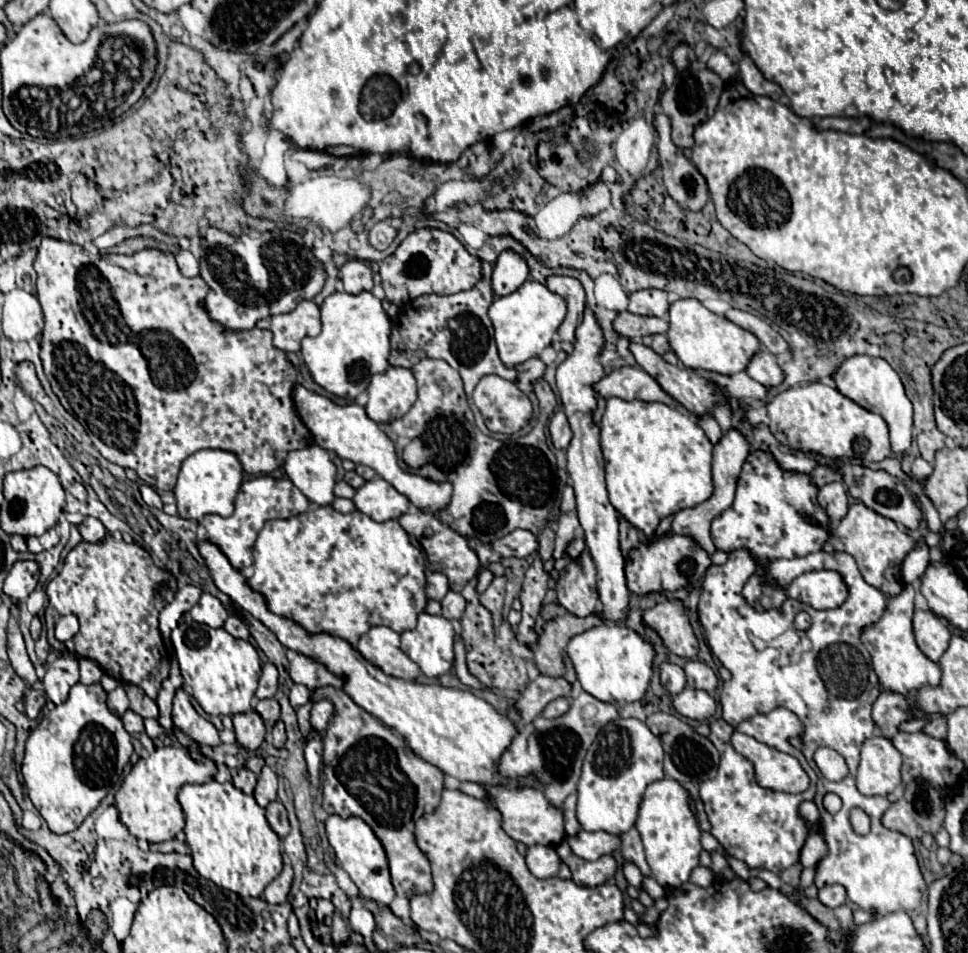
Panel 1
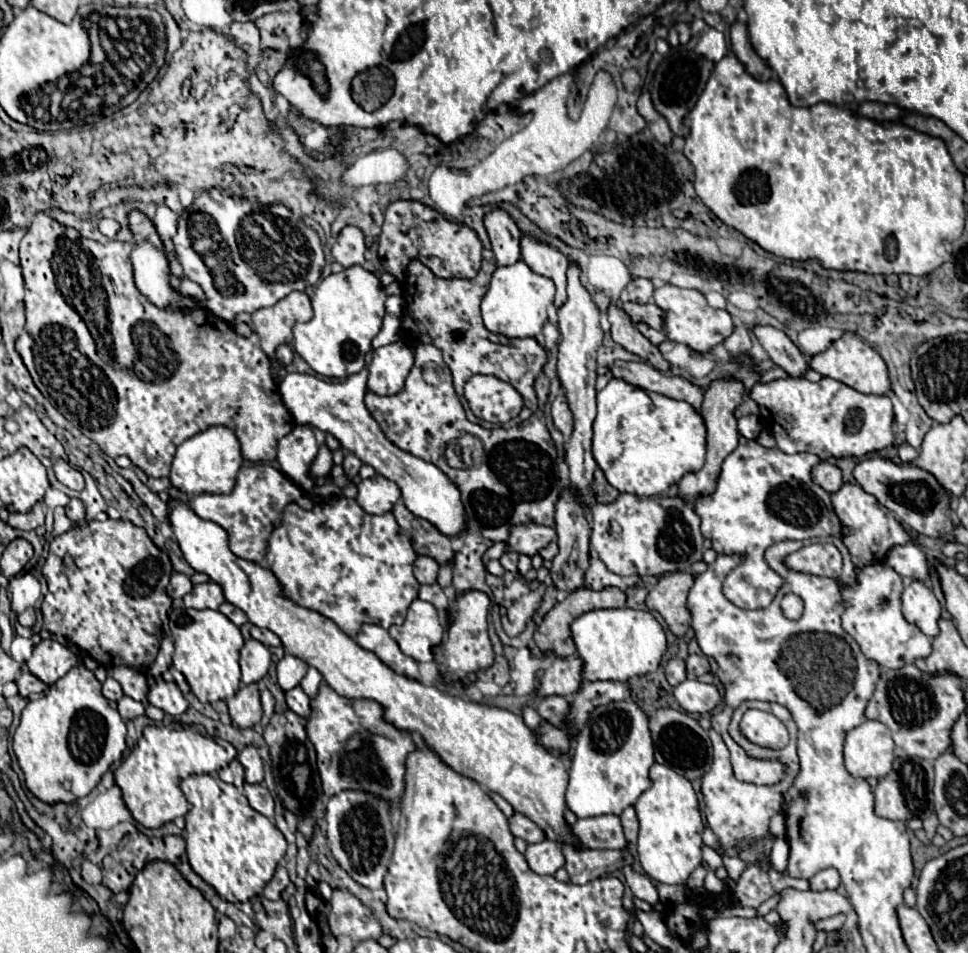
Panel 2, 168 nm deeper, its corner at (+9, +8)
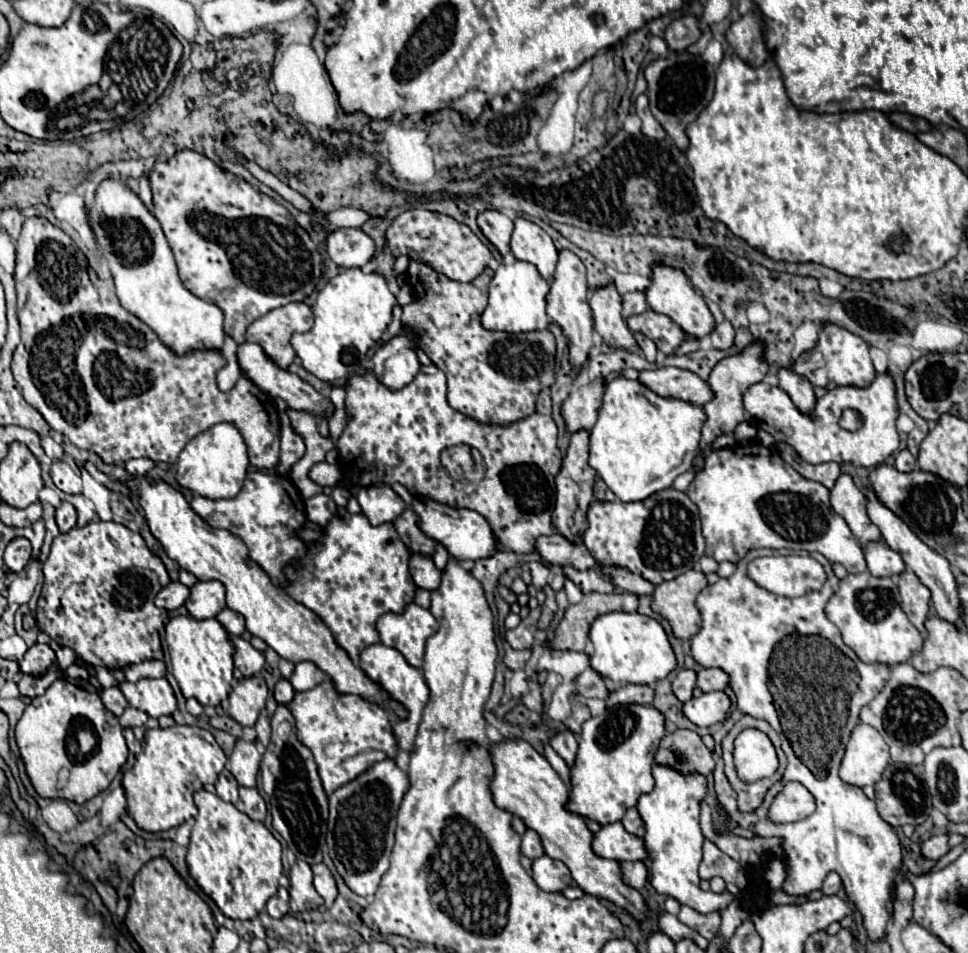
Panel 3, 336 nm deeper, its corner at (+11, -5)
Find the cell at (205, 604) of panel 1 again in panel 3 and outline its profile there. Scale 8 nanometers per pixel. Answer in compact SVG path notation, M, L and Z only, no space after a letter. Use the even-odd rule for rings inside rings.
M199 580L191 586L185 608L197 620L215 618L225 608L225 586L217 580Z

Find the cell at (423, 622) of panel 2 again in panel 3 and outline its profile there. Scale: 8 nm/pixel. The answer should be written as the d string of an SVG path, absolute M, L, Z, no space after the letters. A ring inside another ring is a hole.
M411 602L403 608L401 614L383 614L375 628L385 646L397 648L411 666L421 668L425 642L431 634L435 634L439 622L429 610Z

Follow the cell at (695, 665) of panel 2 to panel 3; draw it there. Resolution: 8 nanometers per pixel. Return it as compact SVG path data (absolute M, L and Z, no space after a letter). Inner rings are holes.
M701 668L697 672L697 688L701 692L725 690L729 686L729 676L719 668Z

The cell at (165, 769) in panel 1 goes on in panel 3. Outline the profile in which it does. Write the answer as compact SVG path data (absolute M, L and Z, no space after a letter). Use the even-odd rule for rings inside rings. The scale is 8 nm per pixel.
M149 728L143 740L143 756L123 774L129 816L147 832L181 826L189 818L197 816L193 792L203 788L203 783L204 786L214 784L227 761L219 744L207 742L205 736L183 736L175 728Z

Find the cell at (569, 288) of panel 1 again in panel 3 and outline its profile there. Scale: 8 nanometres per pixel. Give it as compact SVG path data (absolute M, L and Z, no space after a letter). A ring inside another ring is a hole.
M517 216L509 246L517 260L535 264L541 276L545 280L551 280L551 270L555 270L557 262L557 248L541 226L533 224L527 218Z

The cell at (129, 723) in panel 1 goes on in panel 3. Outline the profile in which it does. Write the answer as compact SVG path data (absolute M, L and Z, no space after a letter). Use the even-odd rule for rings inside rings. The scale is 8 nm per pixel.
M127 706L127 710L121 714L119 720L121 720L123 728L135 728L135 726L143 726L149 720L149 716L141 710L135 710L135 708Z

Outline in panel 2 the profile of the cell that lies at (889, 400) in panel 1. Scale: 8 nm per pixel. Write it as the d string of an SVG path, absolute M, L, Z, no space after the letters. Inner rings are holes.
M843 335L827 351L815 355L811 361L811 369L821 373L823 377L831 377L835 381L849 385L863 395L889 395L889 391L891 391L887 365L881 359L881 355L871 345L867 345L865 341L861 341L853 335Z

